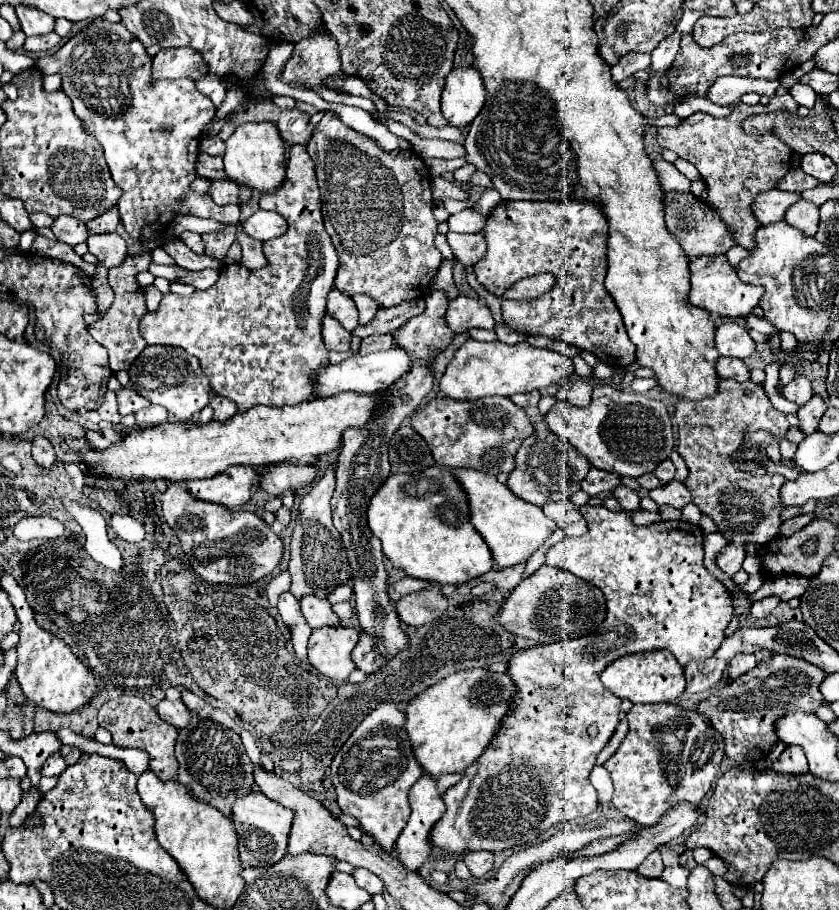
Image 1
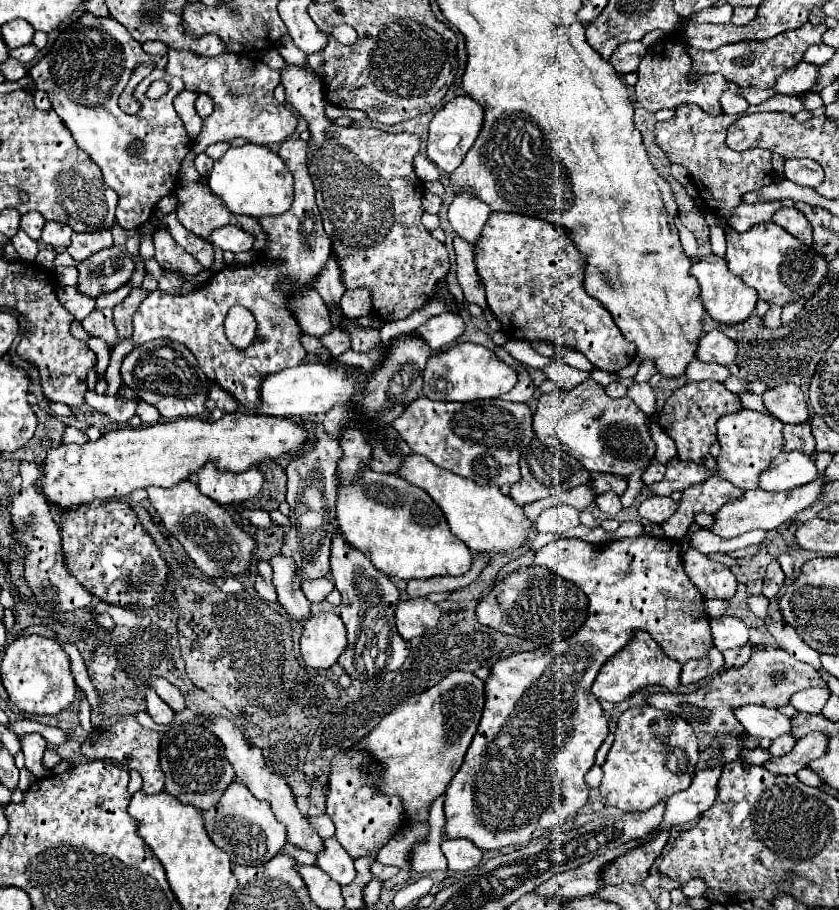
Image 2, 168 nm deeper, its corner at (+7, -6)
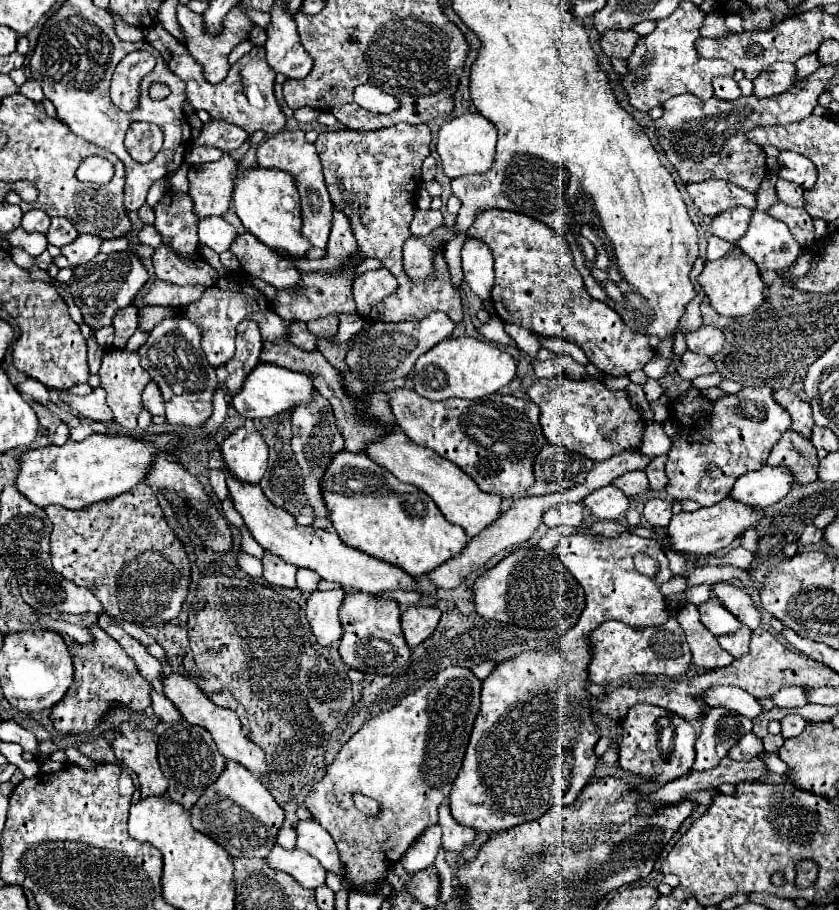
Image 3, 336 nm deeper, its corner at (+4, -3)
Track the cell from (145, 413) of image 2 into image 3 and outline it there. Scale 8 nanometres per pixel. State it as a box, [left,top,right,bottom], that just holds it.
[142,383,164,415]

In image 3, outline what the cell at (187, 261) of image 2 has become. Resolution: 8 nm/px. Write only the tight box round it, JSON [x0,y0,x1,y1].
[154,191,198,257]

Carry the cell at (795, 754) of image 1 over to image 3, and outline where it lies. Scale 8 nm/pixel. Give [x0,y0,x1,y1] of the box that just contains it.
[782,715,806,739]

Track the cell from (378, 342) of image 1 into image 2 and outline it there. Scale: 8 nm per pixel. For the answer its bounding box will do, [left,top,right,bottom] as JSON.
[345,324,381,352]

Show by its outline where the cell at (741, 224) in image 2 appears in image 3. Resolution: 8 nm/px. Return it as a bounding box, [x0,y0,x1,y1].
[712,207,752,243]

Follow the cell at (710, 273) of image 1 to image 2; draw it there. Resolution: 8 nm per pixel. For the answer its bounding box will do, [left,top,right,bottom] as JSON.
[691,254,757,324]

